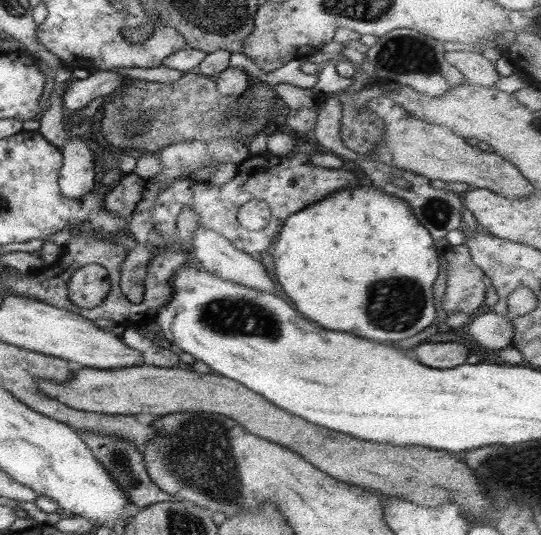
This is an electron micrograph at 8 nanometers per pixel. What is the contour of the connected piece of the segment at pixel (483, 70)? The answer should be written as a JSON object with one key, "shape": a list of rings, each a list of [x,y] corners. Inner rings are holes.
{"shape":[[[464,48],[444,52],[444,58],[459,69],[467,83],[493,88],[499,81],[500,76],[493,61],[485,58],[482,53]]]}

